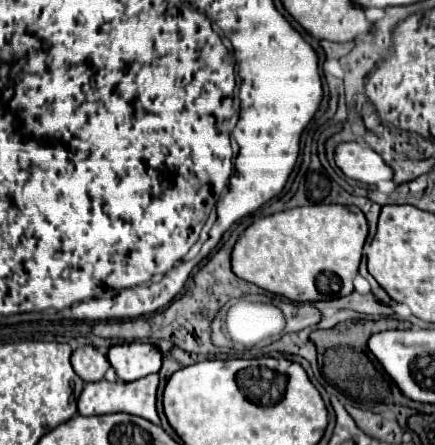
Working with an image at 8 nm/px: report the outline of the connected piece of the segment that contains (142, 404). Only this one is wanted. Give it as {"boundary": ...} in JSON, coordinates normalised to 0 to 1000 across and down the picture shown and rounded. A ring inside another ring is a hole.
{"boundary":[[[345,843],[345,847],[326,847],[317,856],[303,861],[253,861],[244,852],[221,856],[221,861],[198,861],[193,879],[179,897],[179,928],[184,933],[244,933],[244,928],[299,928],[299,933],[317,933],[331,937],[349,951],[368,951],[363,924],[359,924],[359,879],[363,879],[363,861],[368,847],[363,843]]]}

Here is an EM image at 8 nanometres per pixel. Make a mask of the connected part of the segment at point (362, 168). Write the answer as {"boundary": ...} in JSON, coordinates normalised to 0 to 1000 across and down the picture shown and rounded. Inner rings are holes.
{"boundary":[[[786,321],[772,330],[772,371],[791,384],[795,398],[864,416],[874,407],[901,407],[906,384],[883,366],[883,357],[851,330],[823,321]]]}

